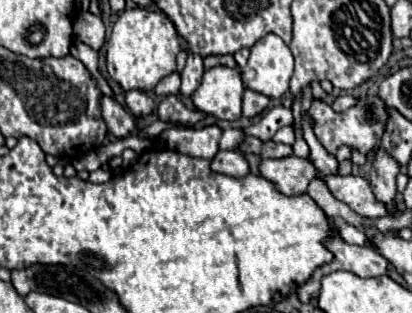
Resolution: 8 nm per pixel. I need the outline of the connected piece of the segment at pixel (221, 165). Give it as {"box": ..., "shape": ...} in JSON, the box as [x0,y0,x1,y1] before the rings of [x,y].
{"box":[210,150,250,178],"shape":[[[220,150],[214,156],[214,160],[210,162],[210,166],[212,166],[214,172],[228,174],[228,176],[234,176],[234,178],[242,178],[250,172],[248,160],[240,152],[234,152],[234,150]]]}

